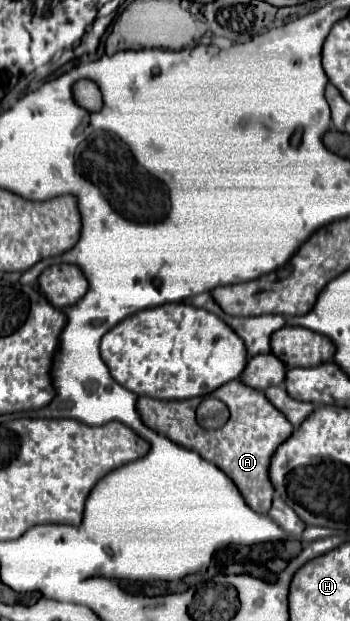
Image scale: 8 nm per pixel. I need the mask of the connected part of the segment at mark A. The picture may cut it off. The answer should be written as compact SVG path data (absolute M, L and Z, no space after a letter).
M232 380L216 388L216 398L222 400L228 410L230 418L220 430L204 430L196 424L196 406L198 398L192 400L154 400L154 398L138 398L138 414L142 422L152 428L154 432L170 438L172 442L196 450L204 460L218 466L228 478L238 486L244 502L258 514L266 514L272 504L274 488L268 480L268 464L270 456L292 434L292 424L278 412L270 400L260 390L254 390L240 380Z

